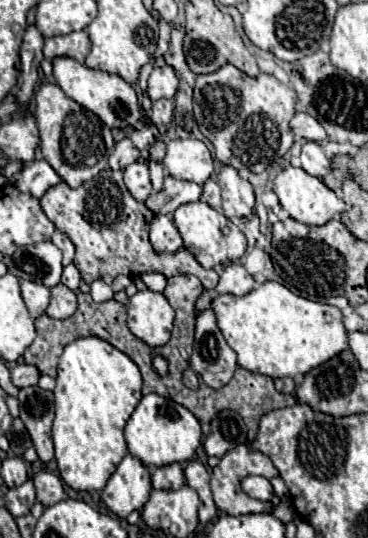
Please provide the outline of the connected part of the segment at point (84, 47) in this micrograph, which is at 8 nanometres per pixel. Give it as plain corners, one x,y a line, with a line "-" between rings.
84,30
66,34
66,36
46,38
46,44
44,44
44,56
48,60
66,56
66,58
74,58
78,62
84,62
88,52
90,52
90,40

